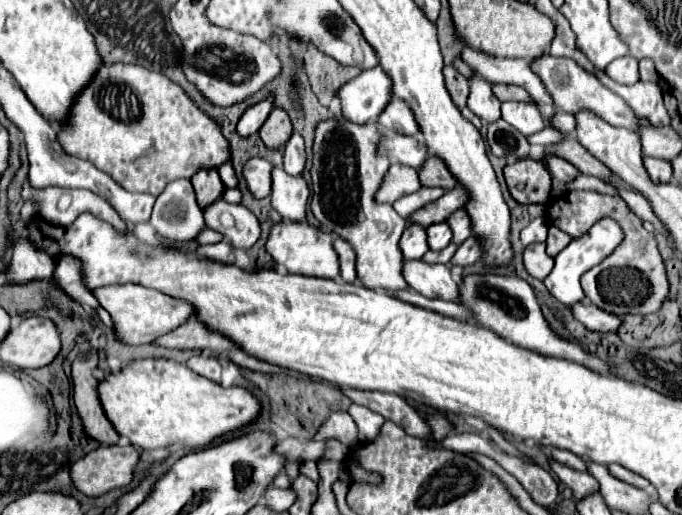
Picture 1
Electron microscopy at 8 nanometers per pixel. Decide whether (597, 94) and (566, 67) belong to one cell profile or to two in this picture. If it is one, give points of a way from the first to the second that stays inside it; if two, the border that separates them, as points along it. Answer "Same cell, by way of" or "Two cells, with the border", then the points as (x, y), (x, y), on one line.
Same cell, by way of (580, 89)

